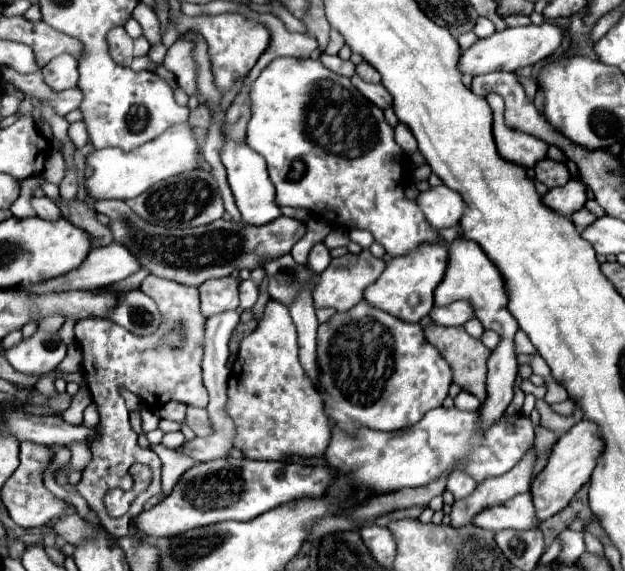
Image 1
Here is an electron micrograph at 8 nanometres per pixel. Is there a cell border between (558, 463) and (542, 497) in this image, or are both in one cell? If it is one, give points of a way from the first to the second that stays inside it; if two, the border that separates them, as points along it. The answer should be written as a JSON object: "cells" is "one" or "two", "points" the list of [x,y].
{"cells":"one","points":[[553,480]]}

